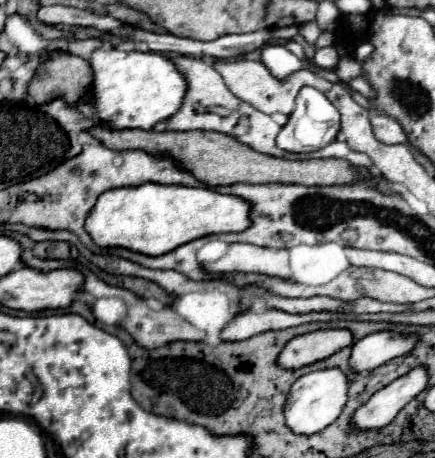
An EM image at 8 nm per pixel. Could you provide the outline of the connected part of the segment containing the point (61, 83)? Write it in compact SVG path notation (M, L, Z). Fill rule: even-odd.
M60 52L40 62L34 78L28 82L26 104L38 106L54 96L64 98L68 104L76 104L92 82L90 66L84 58Z

